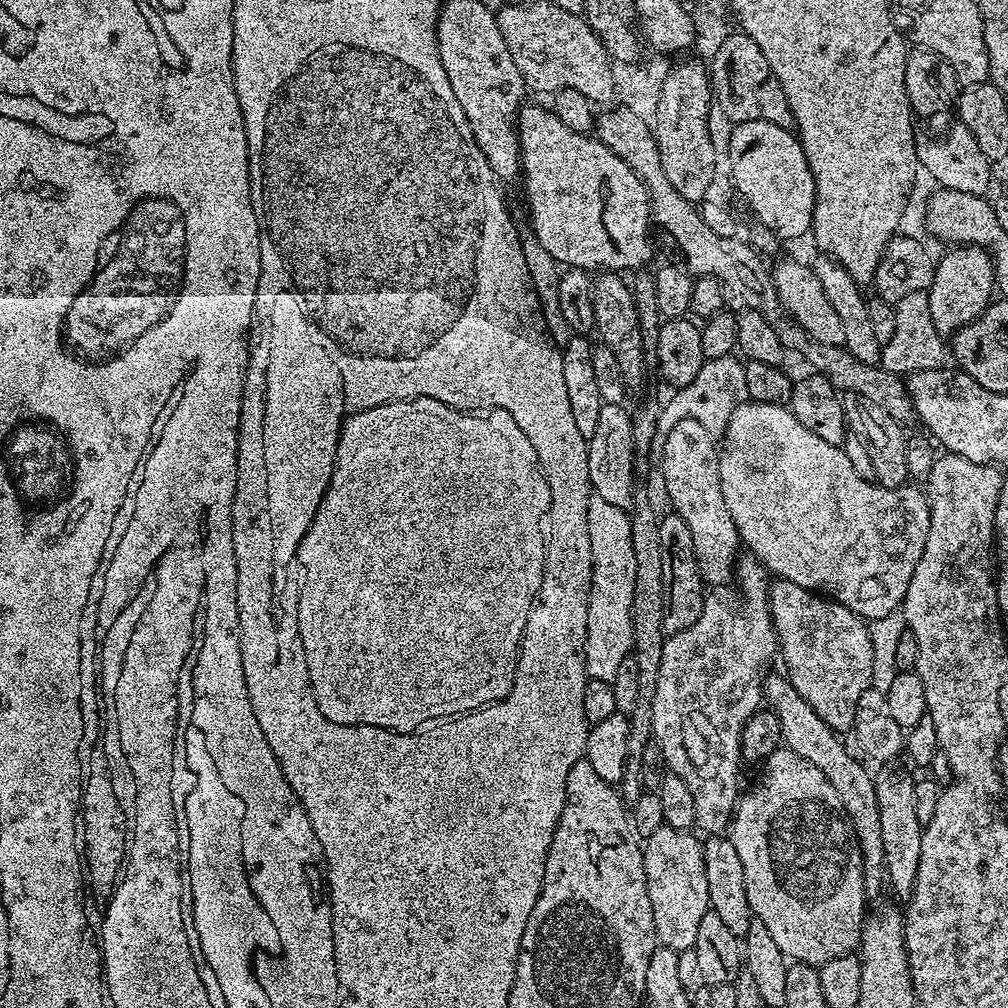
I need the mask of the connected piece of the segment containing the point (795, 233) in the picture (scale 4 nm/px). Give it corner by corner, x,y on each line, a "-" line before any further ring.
742,122
731,129
728,136
728,164
732,167
732,180
740,191
742,199
748,203
750,211
756,214
755,223
766,226
777,240
787,242
799,236
807,237
812,231
812,215
816,205
816,187
795,131
774,126
774,122

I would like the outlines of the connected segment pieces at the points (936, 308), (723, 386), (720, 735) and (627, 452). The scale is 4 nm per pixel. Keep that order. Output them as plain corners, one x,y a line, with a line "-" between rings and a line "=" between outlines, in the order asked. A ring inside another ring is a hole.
952,246
947,249
944,257
936,260
934,282
928,287
928,301
930,302
930,319
934,321
934,330
945,338
951,338
955,332
962,330
974,318
983,314
994,296
996,288
996,265
985,249
975,246
=
735,355
707,360
694,381
688,383
684,388
675,389
671,393
672,398
667,403
664,402
660,409
658,426
655,427
653,441
646,457
646,462
649,462
652,469
659,469
662,464
667,435
679,422
694,420
705,426
708,433
715,436
723,435
734,410
749,401
744,365
745,363
=
748,554
737,563
734,580
737,585
740,583
740,601
737,604
719,600
712,594
705,595
698,622
694,622
694,626
686,626
686,630
671,633
665,639
662,666
658,666
658,682
652,703
654,742
662,746
667,771
673,776
682,777
686,786
690,786
690,794
694,794
695,827
704,834
720,834
731,825
742,792
742,730
752,715
761,711
764,663
778,652
776,631
768,605
768,569
755,556
=
603,403
599,411
598,426
587,441
593,493
614,506
628,510
634,503
634,493
638,488
636,485
638,457
632,447
632,412
625,408
623,403

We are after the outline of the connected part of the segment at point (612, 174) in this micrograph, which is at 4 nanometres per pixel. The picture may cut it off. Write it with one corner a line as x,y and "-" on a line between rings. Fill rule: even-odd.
531,102
521,107
516,117
516,137
520,140
520,166
524,192
528,195
528,216
532,219
532,232
540,248
552,260
568,268
607,270
627,273
627,268
640,270
652,256
652,240
648,237
648,224
653,223
652,205
648,202
648,188
595,135
575,132
562,123
547,107
535,108

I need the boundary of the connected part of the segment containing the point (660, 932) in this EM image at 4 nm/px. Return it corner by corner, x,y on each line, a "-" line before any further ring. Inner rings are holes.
665,826
654,830
654,834
646,838
643,849
646,886
650,910
654,910
657,941
663,947
679,953
694,949
694,938
698,938
698,925
702,922
702,914
710,910
701,837
687,828

